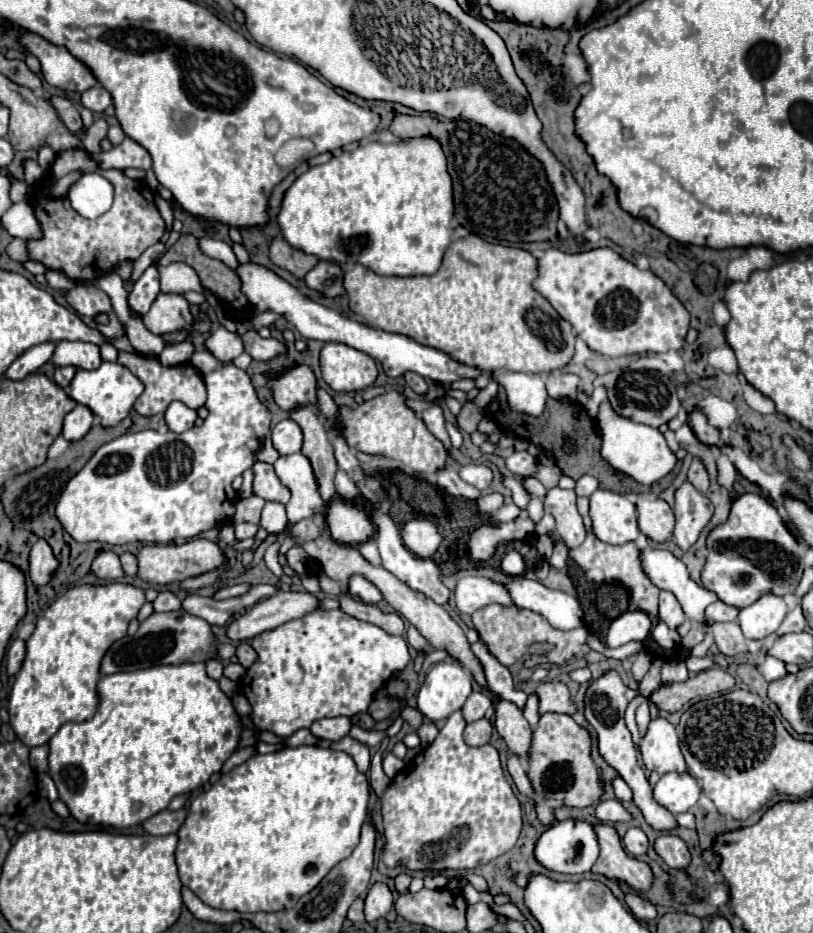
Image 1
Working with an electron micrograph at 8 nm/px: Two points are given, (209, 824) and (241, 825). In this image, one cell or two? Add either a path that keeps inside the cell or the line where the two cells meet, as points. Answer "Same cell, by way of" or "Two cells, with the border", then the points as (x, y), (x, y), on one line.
Same cell, by way of (235, 832)

